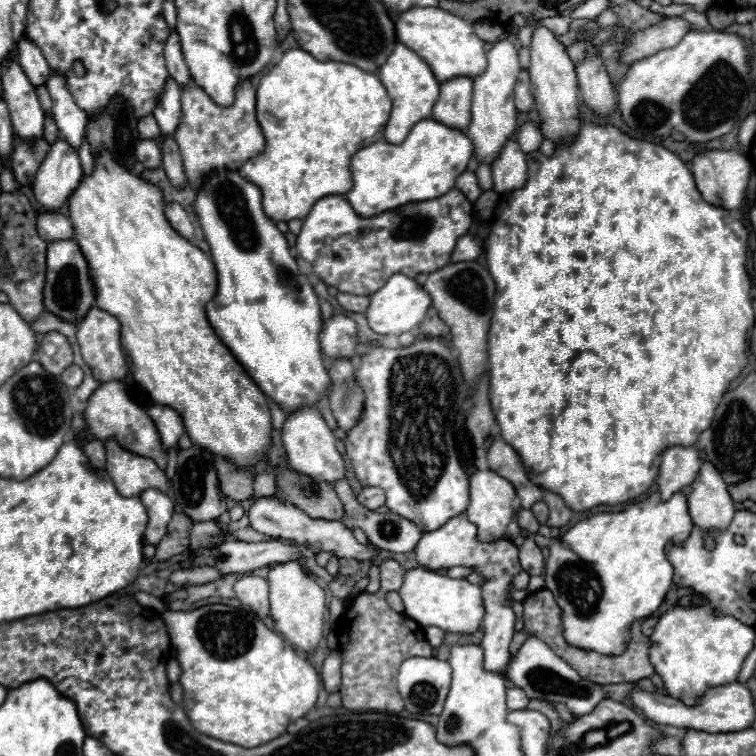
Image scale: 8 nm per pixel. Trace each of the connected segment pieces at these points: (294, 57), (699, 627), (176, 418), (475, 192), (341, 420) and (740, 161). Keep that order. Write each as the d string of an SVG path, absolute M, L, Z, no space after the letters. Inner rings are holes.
M292 48L292 50L286 50L282 60L272 66L266 74L262 74L262 78L258 78L256 82L256 118L258 118L258 124L264 132L264 138L266 138L266 150L262 154L258 154L256 158L248 160L242 168L240 168L240 176L246 178L248 182L256 184L262 192L262 206L264 206L264 212L270 220L274 222L288 222L292 218L298 218L298 220L304 220L306 218L306 212L310 212L310 208L314 206L316 200L320 200L322 196L328 196L328 194L346 194L346 188L350 188L350 172L346 172L346 168L350 168L350 156L354 156L354 152L358 152L358 148L364 148L364 146L370 146L370 142L354 127L347 114L347 108L341 101L339 92L332 83L332 62L326 60L326 62L320 62L316 60L312 54L304 52L302 48Z
M710 604L672 608L660 616L650 636L650 662L664 680L666 692L686 706L696 706L706 690L738 678L742 662L754 648L754 628L732 616L716 616Z
M158 404L150 406L148 414L156 424L156 430L162 440L162 448L170 450L172 446L176 446L178 438L184 434L184 424L180 414L168 406L158 406Z
M472 172L460 174L458 180L456 180L456 188L458 188L470 202L476 202L478 196L482 194L482 190L478 188L478 180L476 180L476 176L474 176Z
M334 360L328 370L332 378L332 388L328 394L332 414L338 426L348 432L356 426L364 410L364 390L356 384L352 360Z
M710 150L710 152L702 152L698 154L692 164L690 170L694 174L696 186L702 194L702 198L712 204L712 206L720 206L726 210L738 210L744 202L744 194L746 194L746 186L748 186L748 178L752 172L752 166L748 162L746 156L742 156L740 152L728 152L728 150Z

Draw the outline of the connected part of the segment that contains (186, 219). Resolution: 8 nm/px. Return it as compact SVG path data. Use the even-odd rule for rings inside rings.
M168 202L166 204L166 218L170 222L170 226L182 234L184 238L192 238L194 234L194 224L190 220L190 216L186 214L186 210L178 204L178 202Z

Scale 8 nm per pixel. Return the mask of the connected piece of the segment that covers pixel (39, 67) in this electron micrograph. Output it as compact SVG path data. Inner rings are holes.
M22 38L22 40L18 42L18 64L22 66L24 74L28 76L28 80L30 80L34 86L46 84L46 80L48 80L50 74L52 74L52 70L50 70L50 66L48 66L46 58L42 56L40 48L38 48L34 42L26 40L26 38Z

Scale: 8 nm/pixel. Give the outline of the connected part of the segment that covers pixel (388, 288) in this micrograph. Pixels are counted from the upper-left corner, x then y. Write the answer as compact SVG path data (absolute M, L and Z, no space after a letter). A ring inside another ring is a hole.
M394 274L378 292L370 296L370 306L366 310L366 318L370 328L376 334L402 334L408 330L416 330L420 322L426 316L426 310L430 308L430 296L426 296L426 290L412 278L404 274Z

